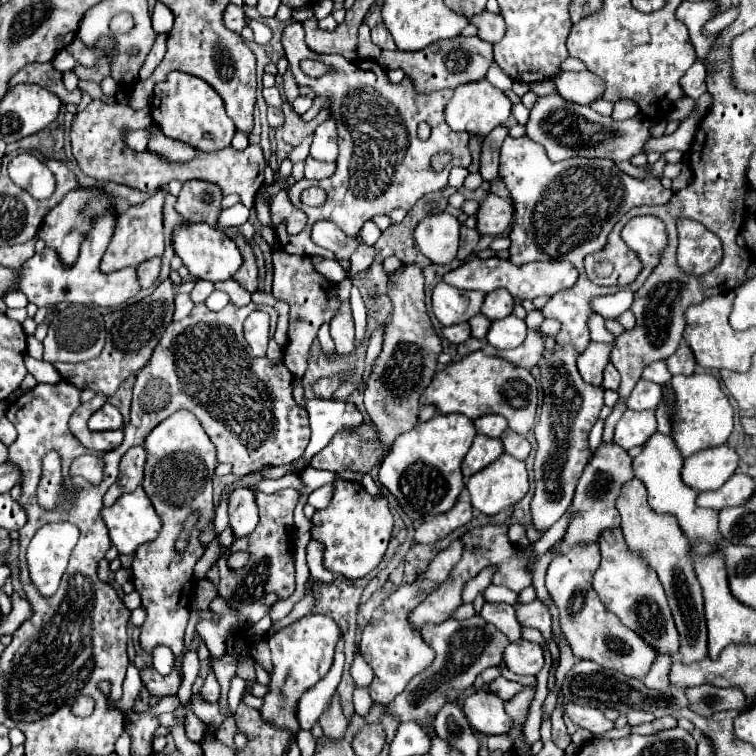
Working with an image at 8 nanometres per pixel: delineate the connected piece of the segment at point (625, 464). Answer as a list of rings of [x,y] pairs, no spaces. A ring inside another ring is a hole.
[[[601,441],[599,447],[595,449],[591,461],[587,463],[579,483],[577,483],[577,489],[575,489],[575,497],[571,501],[571,507],[569,507],[569,513],[571,513],[571,521],[569,521],[569,527],[567,527],[567,533],[565,537],[549,551],[545,551],[541,557],[535,557],[531,553],[531,561],[527,563],[527,571],[531,573],[533,577],[533,585],[535,585],[535,591],[537,591],[537,599],[545,601],[547,605],[551,605],[549,601],[549,595],[547,595],[547,589],[545,589],[545,573],[547,573],[547,565],[549,561],[553,561],[555,557],[567,553],[567,549],[575,547],[575,545],[589,545],[589,543],[599,543],[599,537],[605,529],[615,529],[621,525],[619,521],[619,511],[615,507],[615,501],[621,493],[621,485],[631,481],[635,475],[633,475],[633,459],[629,457],[629,453],[625,449],[619,449],[619,445],[615,445],[613,441],[611,443],[605,443]]]

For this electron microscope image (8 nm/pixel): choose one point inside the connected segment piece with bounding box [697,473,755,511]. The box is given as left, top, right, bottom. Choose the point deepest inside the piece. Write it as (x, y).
(739, 488)

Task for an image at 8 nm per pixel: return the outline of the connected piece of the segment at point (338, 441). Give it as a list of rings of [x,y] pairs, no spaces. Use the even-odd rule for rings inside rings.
[[[363,423],[359,429],[335,435],[333,441],[311,459],[311,467],[335,473],[369,473],[373,463],[385,453],[387,447],[377,441],[375,427]]]

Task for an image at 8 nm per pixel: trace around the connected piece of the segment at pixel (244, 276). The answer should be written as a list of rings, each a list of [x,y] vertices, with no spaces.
[[[223,227],[221,229],[225,235],[229,235],[237,247],[243,253],[243,265],[239,267],[239,271],[235,273],[235,281],[249,293],[255,293],[259,289],[259,269],[257,269],[257,257],[253,247],[247,243],[247,239],[235,229],[235,227]]]

